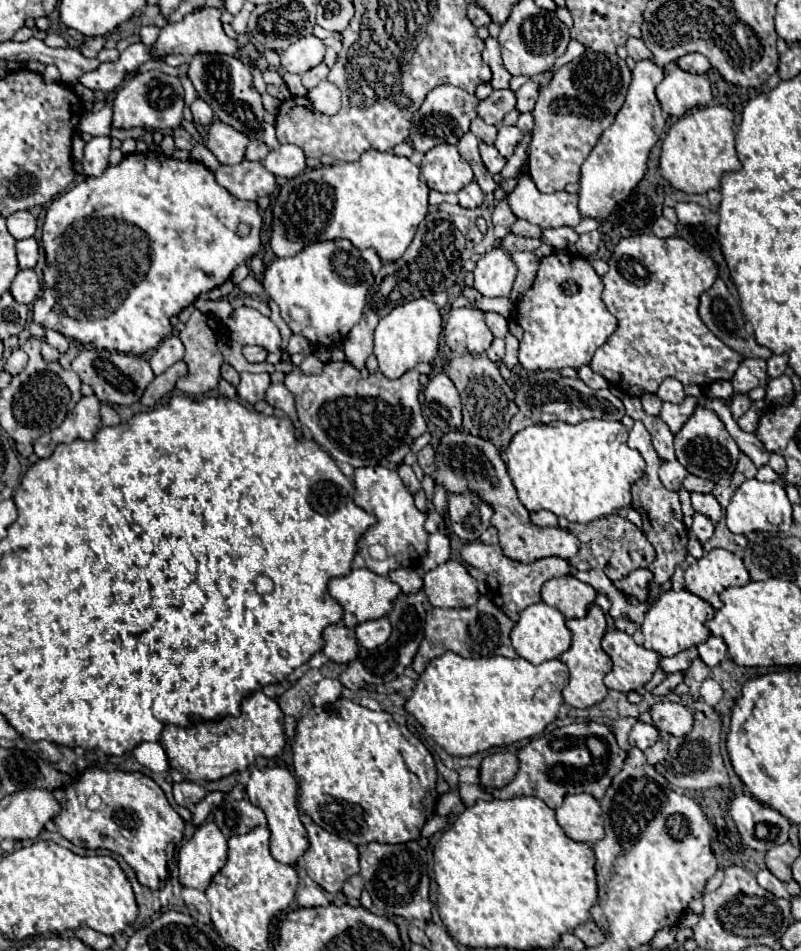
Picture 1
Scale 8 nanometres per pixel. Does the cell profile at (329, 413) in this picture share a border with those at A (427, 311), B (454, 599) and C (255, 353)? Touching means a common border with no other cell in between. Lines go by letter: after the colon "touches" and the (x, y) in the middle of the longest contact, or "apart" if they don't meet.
A: touches (394, 378)
B: apart
C: apart

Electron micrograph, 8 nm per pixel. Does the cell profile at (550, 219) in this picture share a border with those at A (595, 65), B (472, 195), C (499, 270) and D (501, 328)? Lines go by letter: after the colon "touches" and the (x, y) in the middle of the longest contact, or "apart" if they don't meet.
A: touches (537, 187)
B: apart
C: apart
D: apart

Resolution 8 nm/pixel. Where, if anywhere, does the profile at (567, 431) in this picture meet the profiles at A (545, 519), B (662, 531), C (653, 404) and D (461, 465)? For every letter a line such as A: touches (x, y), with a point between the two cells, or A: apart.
A: touches (547, 510)
B: touches (644, 465)
C: apart
D: touches (513, 484)

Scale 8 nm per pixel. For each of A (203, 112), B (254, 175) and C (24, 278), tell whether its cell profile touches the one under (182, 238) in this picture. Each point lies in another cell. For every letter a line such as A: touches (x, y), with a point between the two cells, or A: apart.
A: apart
B: touches (229, 192)
C: touches (38, 295)

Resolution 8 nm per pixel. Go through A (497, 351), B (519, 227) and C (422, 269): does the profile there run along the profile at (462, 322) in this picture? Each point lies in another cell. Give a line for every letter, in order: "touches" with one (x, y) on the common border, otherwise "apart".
A: touches (489, 345)
B: apart
C: apart

